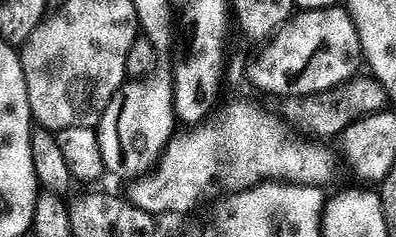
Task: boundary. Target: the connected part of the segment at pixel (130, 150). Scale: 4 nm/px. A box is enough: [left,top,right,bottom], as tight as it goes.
[97,82,179,178]

